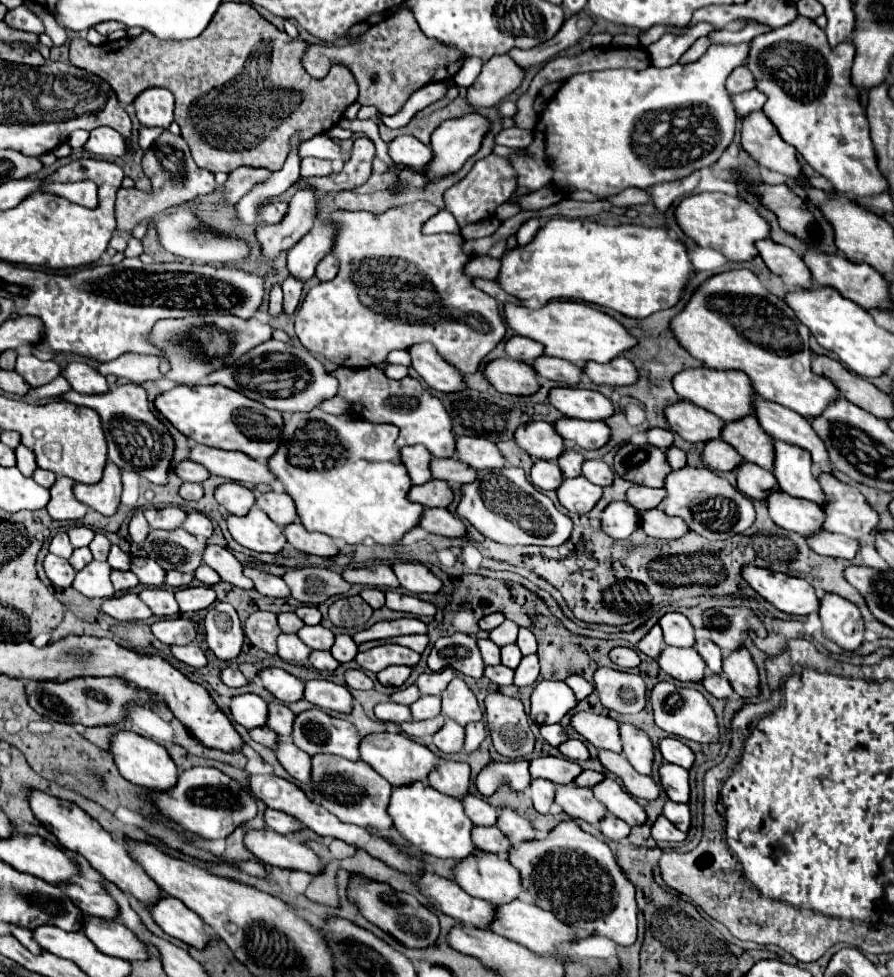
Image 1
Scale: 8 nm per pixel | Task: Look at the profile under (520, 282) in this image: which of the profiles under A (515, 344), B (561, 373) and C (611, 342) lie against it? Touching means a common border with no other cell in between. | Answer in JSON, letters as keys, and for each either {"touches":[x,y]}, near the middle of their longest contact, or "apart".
{"A":"apart","B":"apart","C":{"touches":[546,302]}}

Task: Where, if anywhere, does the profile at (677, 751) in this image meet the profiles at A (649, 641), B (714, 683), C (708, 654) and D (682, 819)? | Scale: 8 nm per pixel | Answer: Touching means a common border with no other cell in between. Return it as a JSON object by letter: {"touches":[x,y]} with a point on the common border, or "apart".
{"A":"apart","B":"apart","C":"apart","D":"apart"}

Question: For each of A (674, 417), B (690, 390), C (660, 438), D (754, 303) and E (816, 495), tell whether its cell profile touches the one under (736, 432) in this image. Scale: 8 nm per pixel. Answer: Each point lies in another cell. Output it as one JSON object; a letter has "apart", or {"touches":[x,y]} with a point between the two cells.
{"A":{"touches":[723,429]},"B":{"touches":[739,420]},"C":"apart","D":"apart","E":{"touches":[774,455]}}

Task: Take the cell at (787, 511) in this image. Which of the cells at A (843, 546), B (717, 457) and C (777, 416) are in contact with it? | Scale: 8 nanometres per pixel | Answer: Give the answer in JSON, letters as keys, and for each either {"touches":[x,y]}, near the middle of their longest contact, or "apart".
{"A":{"touches":[815,535]},"B":"apart","C":"apart"}

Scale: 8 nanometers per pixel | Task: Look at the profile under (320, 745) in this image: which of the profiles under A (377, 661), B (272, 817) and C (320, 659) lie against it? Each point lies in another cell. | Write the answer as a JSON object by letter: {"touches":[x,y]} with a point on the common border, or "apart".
{"A":"apart","B":"apart","C":"apart"}

